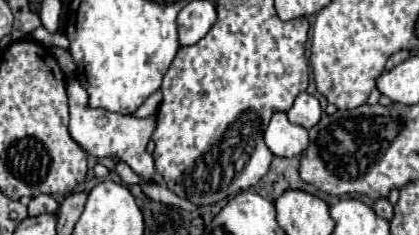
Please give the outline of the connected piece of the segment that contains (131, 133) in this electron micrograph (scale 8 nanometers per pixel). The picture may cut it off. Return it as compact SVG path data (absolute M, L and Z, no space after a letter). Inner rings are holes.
M69 78L67 82L67 96L69 96L69 114L71 114L71 122L69 122L71 138L91 156L123 160L125 164L129 164L129 168L135 174L151 182L155 176L155 164L153 164L153 156L147 152L147 142L151 140L151 134L155 130L155 114L147 118L137 118L137 116L113 114L101 108L89 108L87 92L75 78Z

